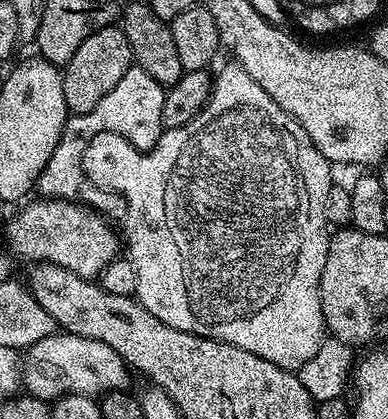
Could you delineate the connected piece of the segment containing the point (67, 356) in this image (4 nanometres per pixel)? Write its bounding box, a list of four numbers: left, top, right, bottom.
[21,331,130,402]

